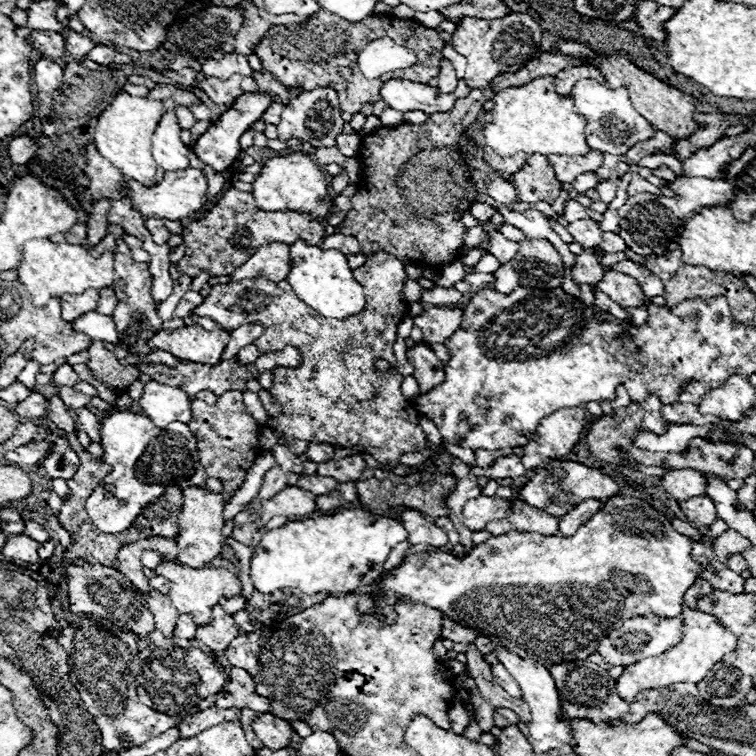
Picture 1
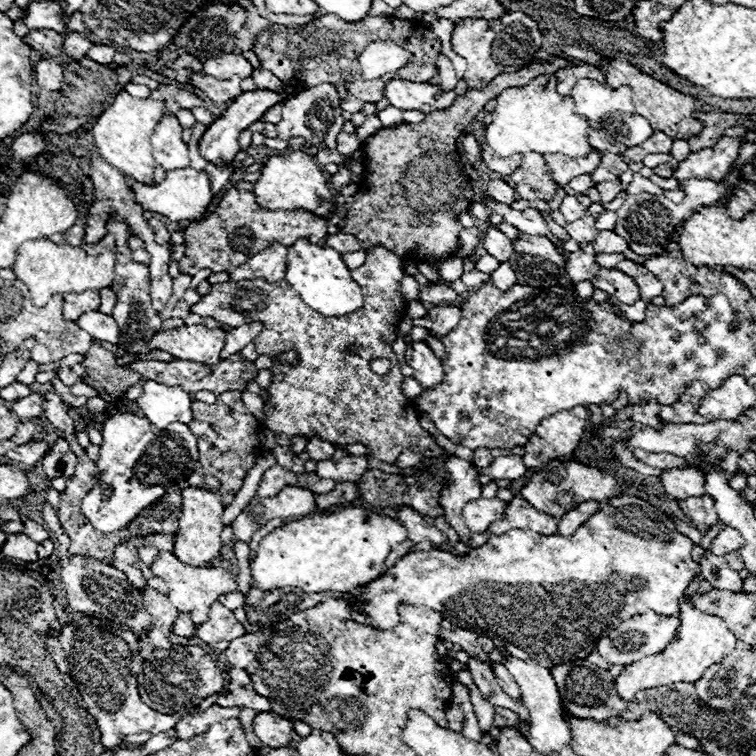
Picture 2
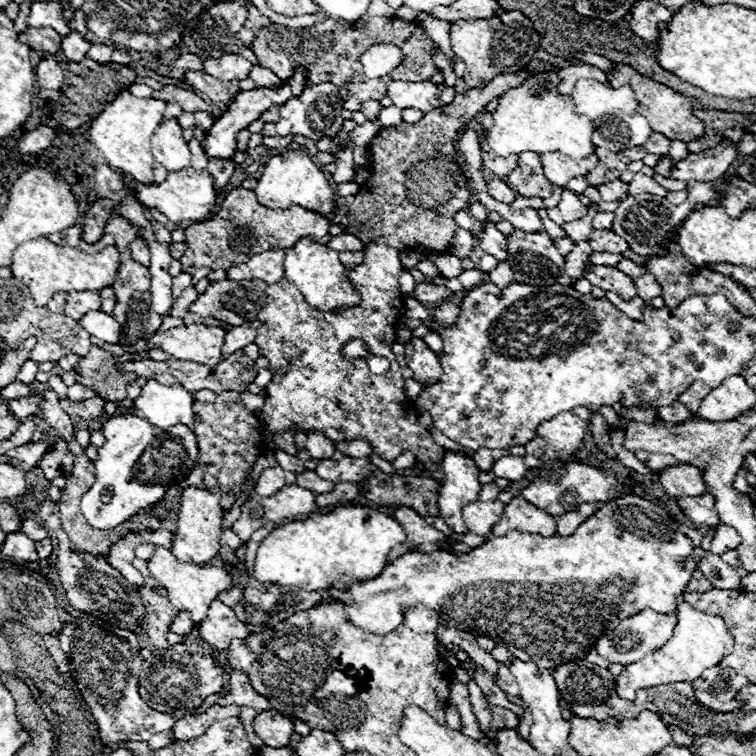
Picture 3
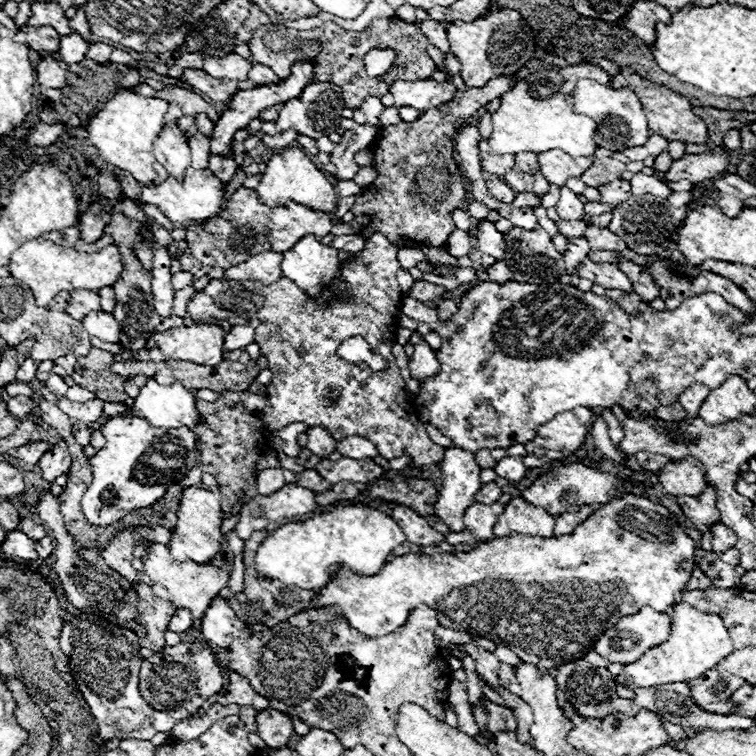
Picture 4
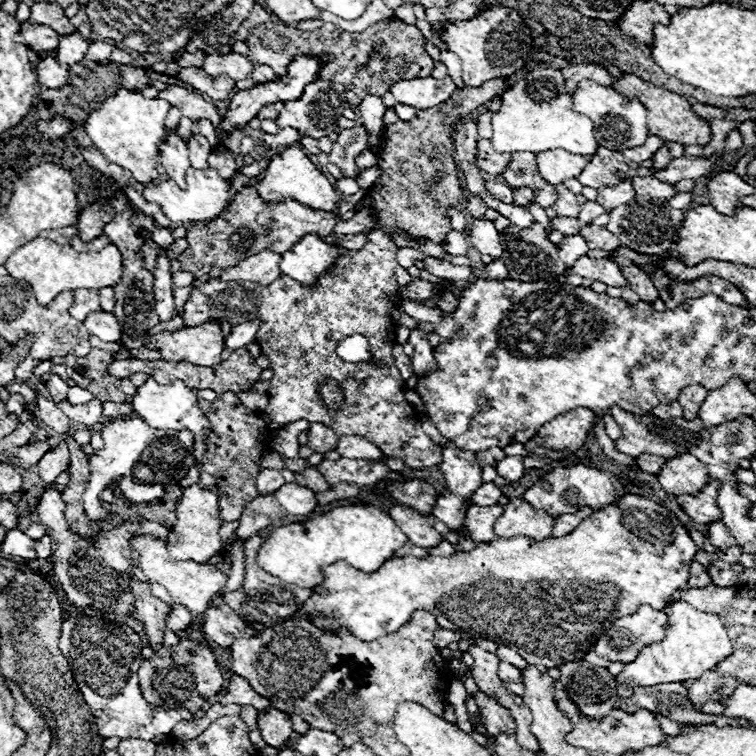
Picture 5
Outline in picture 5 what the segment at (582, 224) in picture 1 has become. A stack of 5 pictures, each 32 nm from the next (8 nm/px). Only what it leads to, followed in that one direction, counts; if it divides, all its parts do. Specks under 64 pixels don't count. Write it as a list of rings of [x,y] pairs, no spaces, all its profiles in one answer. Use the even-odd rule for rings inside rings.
[[[564,216],[552,218],[552,226],[554,226],[554,230],[558,230],[558,232],[564,234],[564,236],[576,236],[576,234],[580,234],[580,230],[582,230],[576,220],[568,220],[568,218],[564,218]]]

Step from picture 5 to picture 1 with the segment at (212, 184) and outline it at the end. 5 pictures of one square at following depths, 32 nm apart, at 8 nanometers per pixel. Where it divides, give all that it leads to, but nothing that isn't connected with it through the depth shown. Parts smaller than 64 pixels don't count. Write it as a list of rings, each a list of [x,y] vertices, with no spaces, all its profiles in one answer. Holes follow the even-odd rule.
[[[186,168],[176,172],[166,172],[162,182],[152,188],[144,188],[138,182],[126,182],[126,190],[132,196],[132,208],[136,208],[142,218],[168,218],[168,220],[182,220],[190,214],[198,214],[206,206],[206,186],[208,180],[202,170]]]

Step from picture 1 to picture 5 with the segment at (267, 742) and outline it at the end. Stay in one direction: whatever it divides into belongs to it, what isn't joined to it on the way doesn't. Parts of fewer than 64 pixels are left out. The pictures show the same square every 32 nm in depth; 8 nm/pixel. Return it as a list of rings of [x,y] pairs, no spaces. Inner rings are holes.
[[[274,708],[258,712],[258,730],[260,730],[264,742],[272,748],[286,746],[290,734],[294,732],[290,716],[280,710],[274,710]]]

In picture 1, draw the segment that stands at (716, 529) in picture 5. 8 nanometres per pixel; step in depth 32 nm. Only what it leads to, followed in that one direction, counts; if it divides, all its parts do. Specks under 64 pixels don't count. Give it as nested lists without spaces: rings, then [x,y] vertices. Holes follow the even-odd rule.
[[[728,528],[726,532],[722,532],[718,538],[716,538],[716,542],[714,542],[716,546],[714,546],[714,554],[716,556],[732,556],[732,554],[740,554],[740,552],[744,552],[746,548],[750,548],[752,544],[742,536],[742,534],[738,534],[736,530],[732,530],[732,528]]]

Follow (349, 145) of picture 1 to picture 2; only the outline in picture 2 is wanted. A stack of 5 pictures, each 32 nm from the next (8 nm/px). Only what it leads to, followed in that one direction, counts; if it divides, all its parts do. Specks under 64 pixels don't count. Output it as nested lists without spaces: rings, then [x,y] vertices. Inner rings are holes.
[[[342,132],[338,138],[336,138],[336,142],[338,142],[338,152],[342,152],[342,154],[354,154],[356,152],[356,148],[360,146],[358,144],[358,140],[356,140],[356,136],[354,134],[346,134],[346,132]]]

